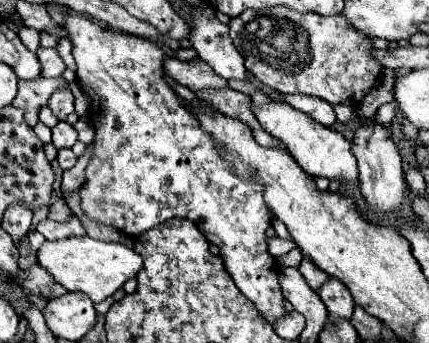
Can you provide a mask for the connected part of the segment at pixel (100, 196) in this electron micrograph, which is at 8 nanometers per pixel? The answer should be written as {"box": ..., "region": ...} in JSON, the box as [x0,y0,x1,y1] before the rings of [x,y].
{"box":[65,16,285,322],"region":[[[69,16],[65,28],[73,42],[77,62],[77,80],[91,98],[91,122],[95,126],[95,152],[87,166],[87,180],[81,186],[81,208],[91,220],[113,226],[127,236],[139,236],[171,218],[191,220],[205,238],[219,246],[227,272],[237,288],[257,306],[267,322],[285,314],[283,294],[277,280],[275,258],[267,252],[265,230],[271,224],[271,212],[265,206],[263,190],[251,178],[237,176],[215,150],[213,138],[201,130],[197,118],[187,112],[173,88],[163,80],[163,50],[149,40],[125,34],[113,34],[95,22]]]}

